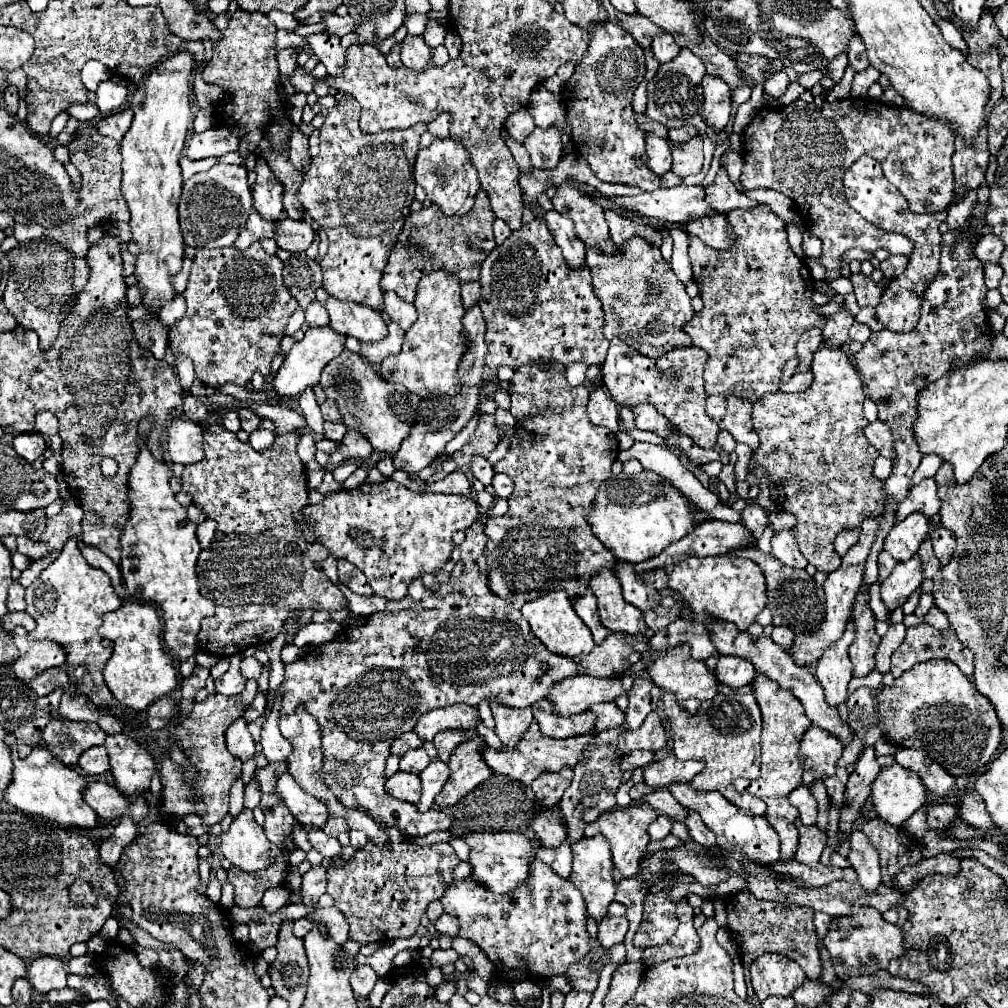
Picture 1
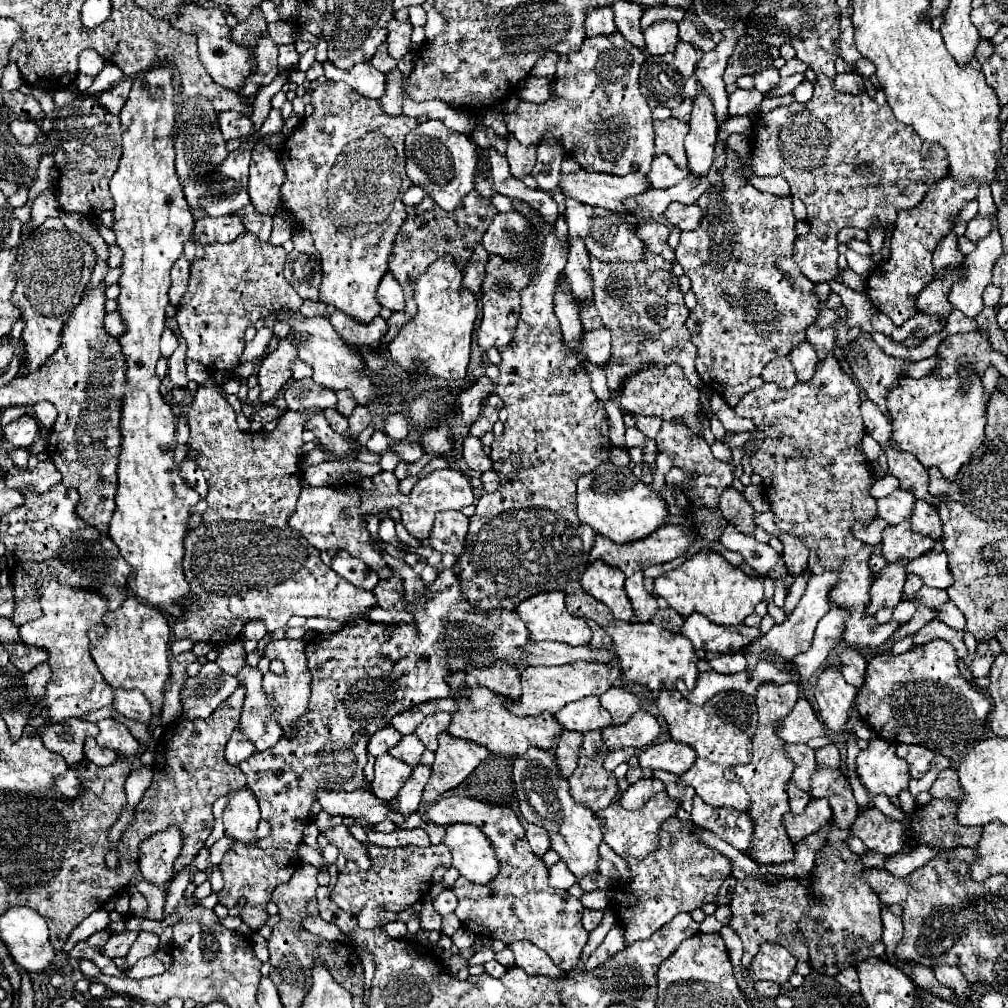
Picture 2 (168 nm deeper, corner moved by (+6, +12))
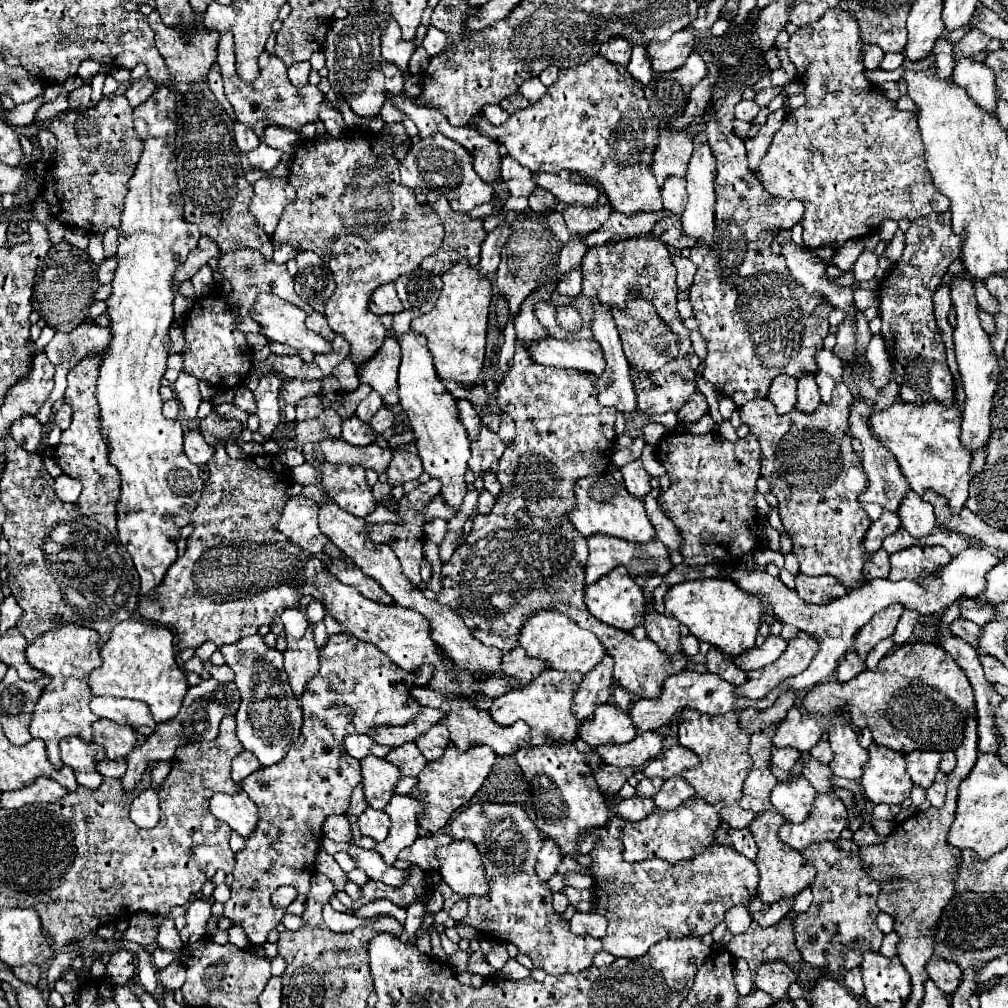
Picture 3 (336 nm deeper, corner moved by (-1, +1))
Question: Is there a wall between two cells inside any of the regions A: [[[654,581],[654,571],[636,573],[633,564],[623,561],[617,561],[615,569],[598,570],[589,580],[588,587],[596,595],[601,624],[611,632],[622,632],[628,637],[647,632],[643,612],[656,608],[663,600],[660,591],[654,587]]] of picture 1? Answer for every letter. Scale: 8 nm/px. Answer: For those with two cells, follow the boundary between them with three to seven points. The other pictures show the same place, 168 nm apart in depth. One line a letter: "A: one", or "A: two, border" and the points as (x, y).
A: two, border (614, 569), (613, 572), (619, 582), (622, 596), (642, 612)

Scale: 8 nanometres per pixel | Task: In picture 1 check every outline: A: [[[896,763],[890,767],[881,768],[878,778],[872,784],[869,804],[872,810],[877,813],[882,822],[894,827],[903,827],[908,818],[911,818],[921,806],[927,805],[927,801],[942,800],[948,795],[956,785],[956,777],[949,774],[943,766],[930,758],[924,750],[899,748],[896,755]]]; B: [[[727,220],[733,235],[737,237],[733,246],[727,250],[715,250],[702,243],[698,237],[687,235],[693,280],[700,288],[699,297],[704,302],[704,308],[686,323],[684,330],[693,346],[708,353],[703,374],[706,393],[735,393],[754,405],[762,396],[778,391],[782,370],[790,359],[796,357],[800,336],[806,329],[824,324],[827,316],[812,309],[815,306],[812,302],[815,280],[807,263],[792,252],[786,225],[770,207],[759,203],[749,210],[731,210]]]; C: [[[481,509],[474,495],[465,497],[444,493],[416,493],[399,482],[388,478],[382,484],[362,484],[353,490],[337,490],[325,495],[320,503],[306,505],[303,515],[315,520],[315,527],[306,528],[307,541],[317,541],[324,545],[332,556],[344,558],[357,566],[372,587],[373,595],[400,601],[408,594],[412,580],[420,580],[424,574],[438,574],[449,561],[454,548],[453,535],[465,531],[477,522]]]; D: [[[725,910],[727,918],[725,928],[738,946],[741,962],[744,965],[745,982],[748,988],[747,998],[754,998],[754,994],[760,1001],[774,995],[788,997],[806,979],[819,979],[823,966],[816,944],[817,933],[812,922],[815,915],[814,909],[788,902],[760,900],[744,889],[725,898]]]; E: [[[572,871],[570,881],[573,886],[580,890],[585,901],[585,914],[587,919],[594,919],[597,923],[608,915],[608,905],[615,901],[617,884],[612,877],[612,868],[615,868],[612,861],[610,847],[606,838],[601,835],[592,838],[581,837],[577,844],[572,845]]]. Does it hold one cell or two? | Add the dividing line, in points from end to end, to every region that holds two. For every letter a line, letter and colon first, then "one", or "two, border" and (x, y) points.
A: two, border (896, 763), (908, 767), (917, 775), (930, 798)
B: one
C: one
D: two, border (807, 978), (792, 959), (775, 952), (761, 953), (748, 967), (750, 986), (755, 993)
E: one

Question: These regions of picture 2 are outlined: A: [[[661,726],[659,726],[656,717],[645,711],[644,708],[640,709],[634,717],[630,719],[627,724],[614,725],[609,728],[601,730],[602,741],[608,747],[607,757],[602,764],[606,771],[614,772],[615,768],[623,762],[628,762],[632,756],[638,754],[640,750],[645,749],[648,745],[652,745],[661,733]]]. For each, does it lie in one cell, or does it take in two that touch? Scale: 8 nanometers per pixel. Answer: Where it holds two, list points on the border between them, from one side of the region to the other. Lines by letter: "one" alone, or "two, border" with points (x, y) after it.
A: two, border (639, 750), (628, 746), (609, 751)

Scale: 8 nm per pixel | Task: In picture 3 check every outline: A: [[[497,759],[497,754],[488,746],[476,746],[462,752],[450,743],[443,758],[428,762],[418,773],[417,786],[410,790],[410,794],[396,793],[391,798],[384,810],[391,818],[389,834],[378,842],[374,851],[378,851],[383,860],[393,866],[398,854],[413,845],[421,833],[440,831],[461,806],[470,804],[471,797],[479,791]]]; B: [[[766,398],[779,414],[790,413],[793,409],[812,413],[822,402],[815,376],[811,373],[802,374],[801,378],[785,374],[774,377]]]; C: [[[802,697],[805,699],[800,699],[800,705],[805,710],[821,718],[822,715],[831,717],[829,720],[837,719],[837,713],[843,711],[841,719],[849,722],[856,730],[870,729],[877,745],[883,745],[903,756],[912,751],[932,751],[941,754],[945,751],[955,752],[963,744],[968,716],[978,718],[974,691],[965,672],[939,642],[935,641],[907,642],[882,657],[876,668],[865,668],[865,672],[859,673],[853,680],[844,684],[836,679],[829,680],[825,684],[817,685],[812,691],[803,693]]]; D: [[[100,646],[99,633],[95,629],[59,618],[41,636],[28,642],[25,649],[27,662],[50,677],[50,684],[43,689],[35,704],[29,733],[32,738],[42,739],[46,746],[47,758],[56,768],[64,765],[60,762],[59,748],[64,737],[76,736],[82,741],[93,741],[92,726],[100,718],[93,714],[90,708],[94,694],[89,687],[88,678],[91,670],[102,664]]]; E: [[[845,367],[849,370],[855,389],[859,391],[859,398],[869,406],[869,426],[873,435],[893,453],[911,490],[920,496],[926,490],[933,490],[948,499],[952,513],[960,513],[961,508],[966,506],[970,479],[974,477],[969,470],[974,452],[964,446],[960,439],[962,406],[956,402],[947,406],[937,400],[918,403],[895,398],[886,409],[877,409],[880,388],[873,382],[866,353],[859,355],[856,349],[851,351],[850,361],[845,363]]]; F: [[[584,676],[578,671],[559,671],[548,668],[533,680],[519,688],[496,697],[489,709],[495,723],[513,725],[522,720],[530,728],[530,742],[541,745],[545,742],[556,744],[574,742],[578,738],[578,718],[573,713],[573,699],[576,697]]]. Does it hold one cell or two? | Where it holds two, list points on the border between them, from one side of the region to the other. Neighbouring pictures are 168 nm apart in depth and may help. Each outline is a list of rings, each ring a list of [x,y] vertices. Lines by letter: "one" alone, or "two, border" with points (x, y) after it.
A: two, border (409, 795), (420, 798), (425, 803), (426, 808), (418, 817), (418, 824), (422, 832)
B: two, border (798, 378), (796, 393), (795, 408)
C: one
D: one
E: one
F: one

